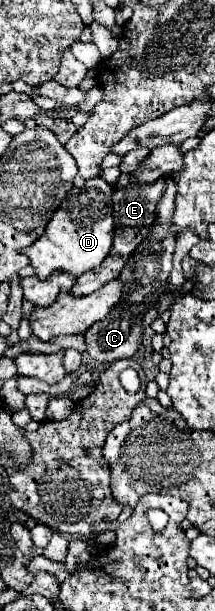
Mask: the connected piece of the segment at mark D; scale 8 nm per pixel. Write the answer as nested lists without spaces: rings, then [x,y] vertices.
[[[94,177],[84,183],[84,187],[72,187],[70,195],[62,201],[58,211],[54,211],[46,231],[22,253],[28,255],[36,277],[46,279],[54,271],[68,271],[72,275],[82,275],[88,269],[98,267],[112,247],[114,219],[112,219],[112,187],[102,179]]]

